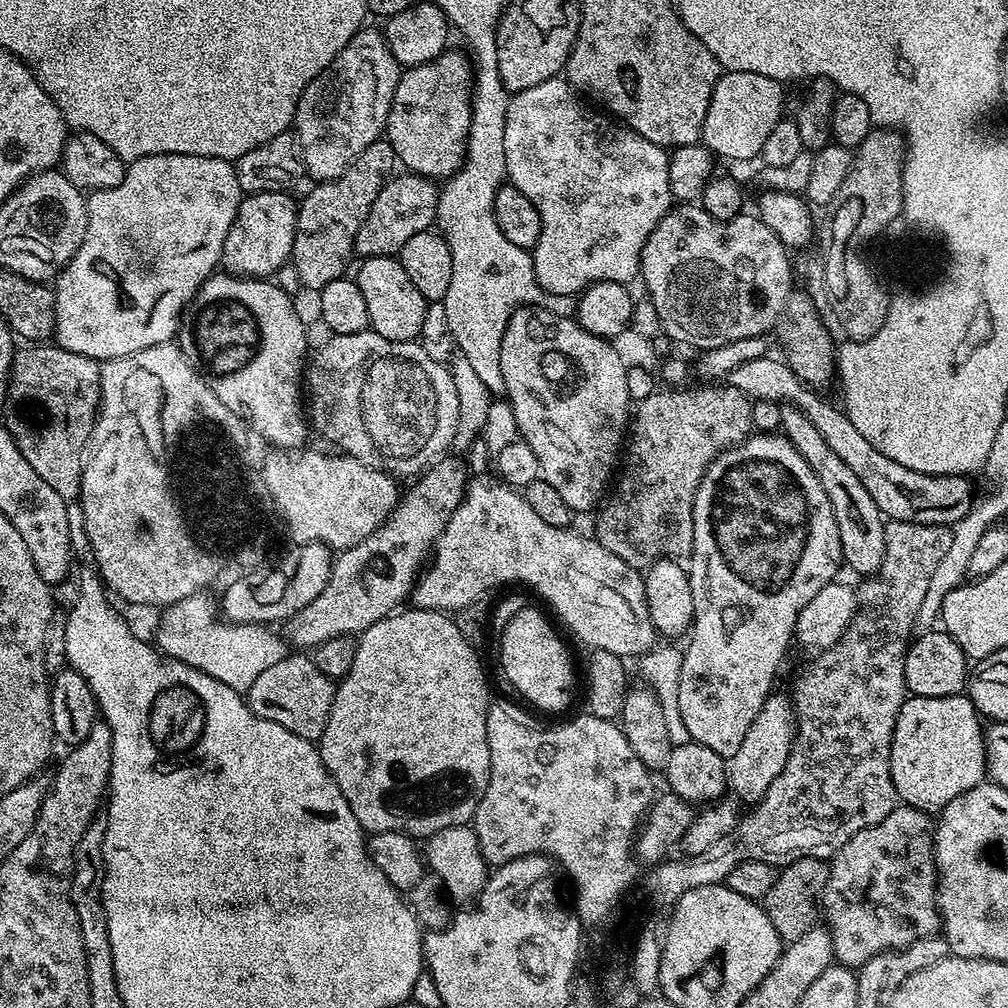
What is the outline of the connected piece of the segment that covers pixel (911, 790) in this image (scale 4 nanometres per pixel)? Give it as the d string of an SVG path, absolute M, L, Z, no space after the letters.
M909 695L904 701L902 710L896 719L894 726L894 738L892 739L892 749L890 750L890 774L894 782L894 790L901 805L917 808L929 814L939 813L941 808L947 808L950 802L954 802L962 794L970 792L974 786L982 783L986 776L986 761L984 759L984 733L985 729L980 728L982 717L977 712L976 707L972 705L972 701L967 695L959 696L914 696Z

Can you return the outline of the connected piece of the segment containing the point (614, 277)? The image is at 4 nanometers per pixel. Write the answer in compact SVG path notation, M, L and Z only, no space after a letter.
M557 78L546 82L538 82L538 86L530 86L530 90L515 93L509 99L508 109L506 110L506 130L504 131L506 166L504 170L507 179L514 186L518 186L518 190L522 190L522 194L526 194L526 198L530 198L530 202L534 202L534 206L542 218L542 234L538 238L536 247L531 249L532 265L536 271L536 281L540 283L542 290L549 297L572 295L572 297L575 297L591 287L592 284L602 282L620 283L625 286L631 285L631 280L635 281L640 275L640 255L642 254L642 246L646 246L646 238L650 238L650 234L656 229L658 222L670 211L674 204L672 191L670 190L668 152L659 148L654 142L650 142L650 138L642 138L642 134L638 134L632 128L624 127L611 115L605 114L595 107L592 107L593 109L587 108L583 102L585 103L581 93L577 92L568 83L567 79Z

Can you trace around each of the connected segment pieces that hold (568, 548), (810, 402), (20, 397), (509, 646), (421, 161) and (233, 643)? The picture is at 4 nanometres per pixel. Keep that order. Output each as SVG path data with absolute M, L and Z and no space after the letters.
M476 478L467 485L464 500L436 540L430 563L411 594L411 603L431 612L452 614L480 597L487 597L491 588L517 580L520 584L529 584L564 619L565 626L582 643L588 644L589 649L610 650L610 654L625 658L639 658L649 651L657 643L658 633L650 622L643 575L622 562L622 558L610 554L610 550L602 547L595 538L568 528L546 526L517 489L508 487L499 479L488 479Z
M771 355L758 358L754 362L746 362L738 366L730 377L731 387L742 390L753 401L780 400L781 405L792 404L800 408L818 426L822 438L830 445L830 450L854 470L854 475L866 486L870 498L878 502L878 510L884 513L888 520L901 520L915 524L947 524L949 526L962 519L971 510L974 503L972 484L967 475L953 474L951 476L931 476L918 470L910 470L910 466L903 465L897 457L887 456L882 448L870 446L862 433L850 422L848 413L843 407L823 400L817 389L809 388L801 382L798 374L790 370L790 366L783 359L772 360Z
M24 346L26 348L22 349L20 352L17 351L15 353L13 362L12 362L12 374L8 382L8 399L6 403L3 405L4 408L4 416L2 416L3 423L8 425L8 432L10 435L14 438L14 442L18 446L18 450L22 454L22 458L26 458L26 462L30 462L30 466L34 470L34 474L38 474L38 478L42 478L42 482L46 482L51 488L55 490L59 494L60 497L62 497L63 500L66 502L72 502L77 499L80 495L80 483L82 482L82 474L84 473L84 460L82 457L85 455L86 449L88 447L88 440L90 437L92 437L92 428L96 425L96 418L98 415L98 409L100 407L100 369L101 365L97 363L97 361L91 360L90 358L86 358L82 354L74 354L70 350L66 350L65 348L59 347L59 346L51 346L52 348L44 348L48 346Z
M520 608L504 624L504 633L500 636L500 664L504 667L504 676L533 704L544 712L560 712L572 700L572 660L568 657L568 648L560 641L552 624L536 608Z
M446 50L438 58L400 73L400 81L394 90L394 102L388 115L386 139L396 151L396 159L405 164L409 173L429 178L447 178L459 172L468 151L468 131L472 117L472 94L474 91L474 68L463 51Z
M196 593L163 609L159 615L155 645L164 655L186 662L218 678L236 692L245 693L263 670L284 660L288 654L287 645L265 625L230 624L220 619L217 599L215 602L209 594Z

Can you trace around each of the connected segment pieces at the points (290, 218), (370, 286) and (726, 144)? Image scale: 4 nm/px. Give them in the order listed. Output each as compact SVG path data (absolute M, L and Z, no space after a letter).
M254 192L245 195L241 199L240 205L238 206L238 214L234 218L234 222L230 226L230 234L226 234L226 242L224 243L224 255L222 257L222 264L229 273L235 274L240 278L272 278L275 277L275 272L279 270L283 264L289 263L292 247L294 246L294 238L296 237L296 209L298 207L297 201L291 200L291 195L288 192Z
M370 256L361 264L364 265L354 273L354 279L362 290L362 298L366 298L371 331L382 334L382 338L415 341L424 328L424 315L430 308L399 259L396 256Z
M725 71L721 73L715 84L710 106L707 107L706 119L703 123L701 143L713 152L715 157L728 160L753 160L760 154L762 146L766 144L767 135L783 119L784 90L779 80L768 78L764 74L750 71Z

